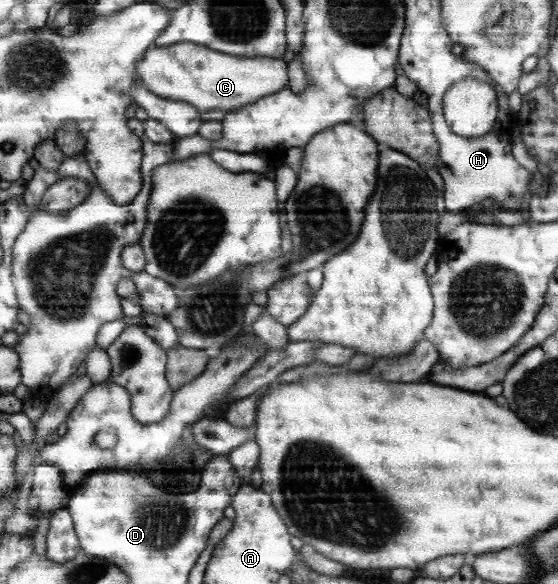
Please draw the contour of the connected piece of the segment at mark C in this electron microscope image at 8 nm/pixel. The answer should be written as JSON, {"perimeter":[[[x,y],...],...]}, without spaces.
{"perimeter":[[[179,42],[173,46],[151,45],[138,63],[134,77],[157,97],[193,105],[199,112],[221,109],[232,112],[281,92],[289,85],[289,69],[283,59],[227,55],[211,48]]]}

